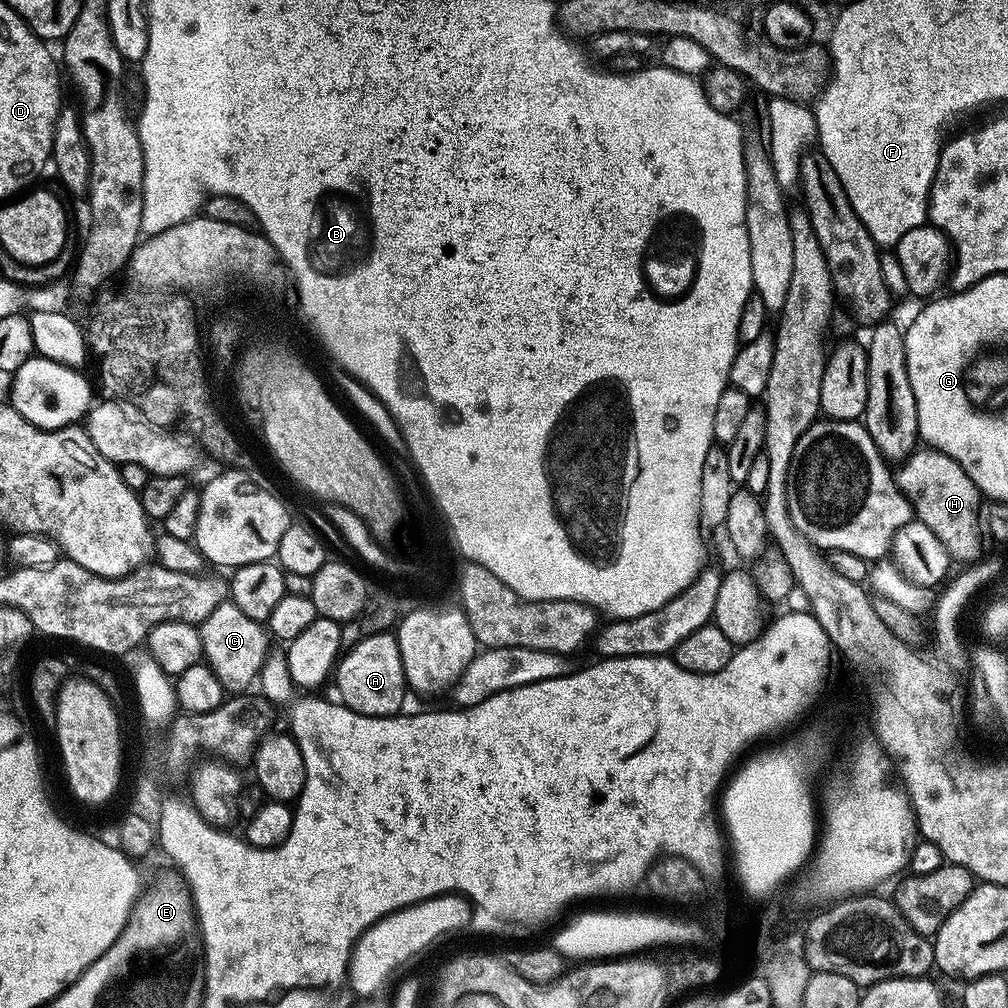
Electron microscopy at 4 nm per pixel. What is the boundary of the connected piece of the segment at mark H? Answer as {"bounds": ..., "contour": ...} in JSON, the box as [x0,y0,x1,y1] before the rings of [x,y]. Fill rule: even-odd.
{"bounds":[895,446,985,562],"contour":[[[927,446],[914,452],[895,473],[896,485],[904,497],[911,502],[917,521],[924,523],[942,542],[951,559],[976,562],[981,559],[985,533],[982,531],[982,493],[976,483],[946,454]]]}

